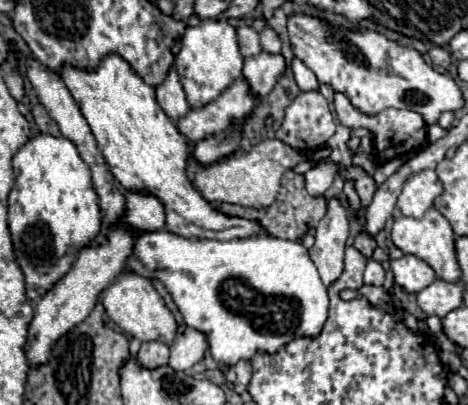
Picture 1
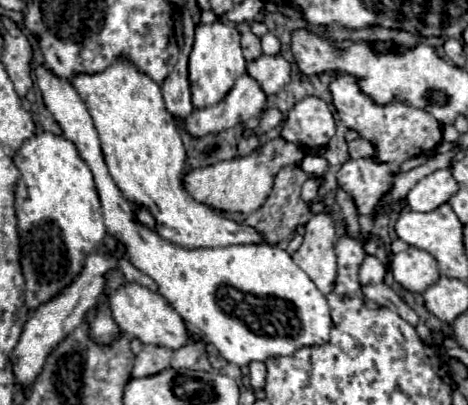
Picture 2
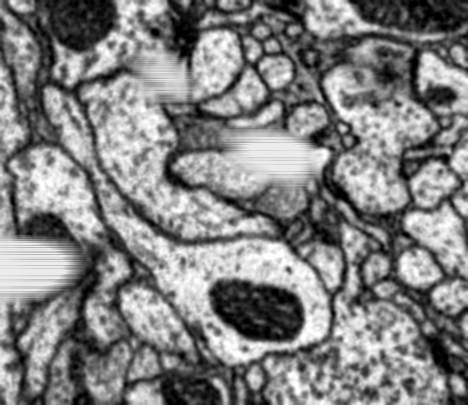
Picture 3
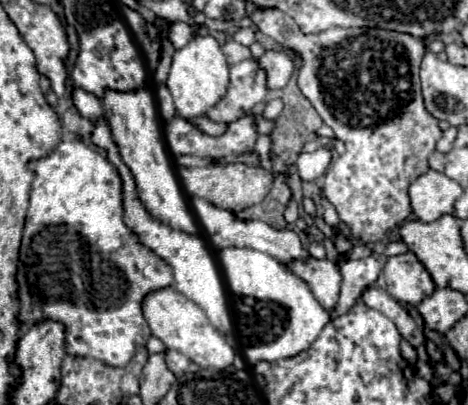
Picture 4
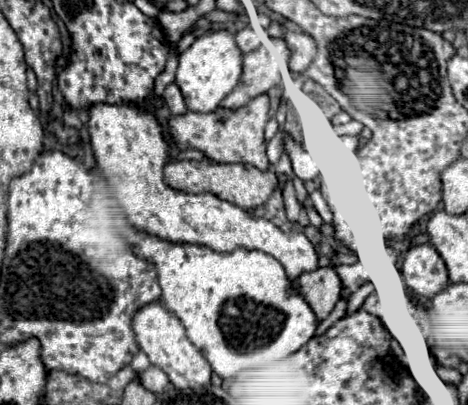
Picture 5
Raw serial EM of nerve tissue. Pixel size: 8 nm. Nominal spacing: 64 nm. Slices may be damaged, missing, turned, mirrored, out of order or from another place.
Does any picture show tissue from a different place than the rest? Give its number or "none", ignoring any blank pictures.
none

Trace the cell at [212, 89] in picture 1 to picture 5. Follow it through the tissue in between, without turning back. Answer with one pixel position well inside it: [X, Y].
[209, 73]

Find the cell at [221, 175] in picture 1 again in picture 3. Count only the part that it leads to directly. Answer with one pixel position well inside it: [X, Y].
[239, 174]

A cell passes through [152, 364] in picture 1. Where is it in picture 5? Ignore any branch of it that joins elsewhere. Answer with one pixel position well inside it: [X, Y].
[138, 402]

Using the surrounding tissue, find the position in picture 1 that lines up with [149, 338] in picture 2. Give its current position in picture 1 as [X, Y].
[147, 339]

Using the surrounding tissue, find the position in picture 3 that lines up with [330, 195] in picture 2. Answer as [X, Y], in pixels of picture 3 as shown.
[332, 185]

